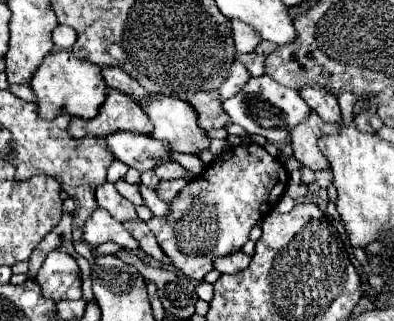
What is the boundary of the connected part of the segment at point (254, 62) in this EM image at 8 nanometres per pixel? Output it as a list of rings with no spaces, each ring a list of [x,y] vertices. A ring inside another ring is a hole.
[[[252,52],[252,54],[244,54],[244,56],[236,54],[236,60],[244,62],[244,66],[250,70],[252,76],[262,76],[262,74],[266,72],[266,64],[264,64],[266,56],[264,56],[264,54],[256,54],[256,52]]]

